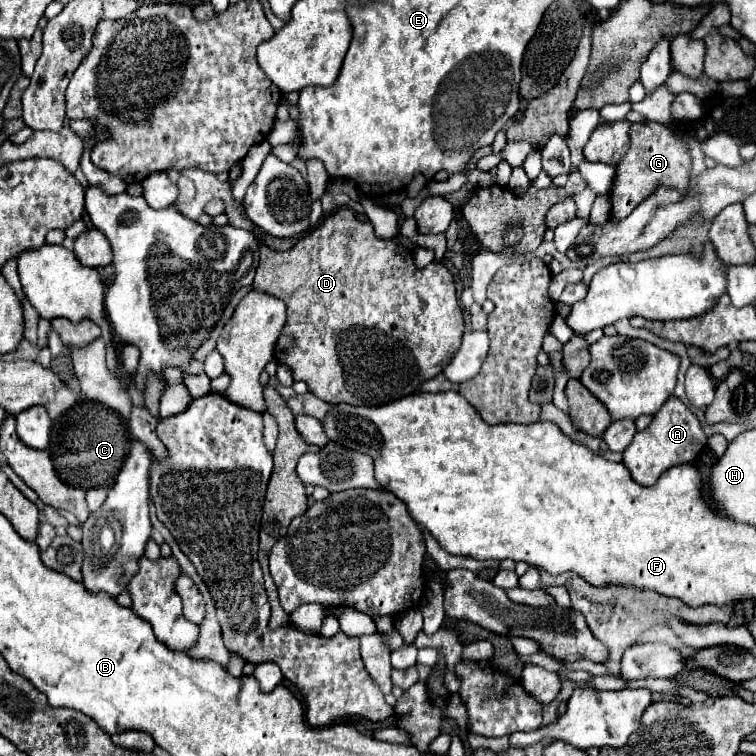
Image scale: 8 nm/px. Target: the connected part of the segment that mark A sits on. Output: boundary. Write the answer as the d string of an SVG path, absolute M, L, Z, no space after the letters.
M671 396L653 416L651 424L635 434L633 442L623 452L623 464L627 464L633 480L637 480L643 486L653 486L667 468L691 462L701 452L703 446L705 434L701 430L697 416L677 396Z

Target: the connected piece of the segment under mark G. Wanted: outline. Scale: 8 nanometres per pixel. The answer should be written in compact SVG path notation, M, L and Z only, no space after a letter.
M643 122L643 124L631 124L631 148L623 156L623 160L617 164L615 180L609 190L609 200L611 200L611 220L623 220L637 208L645 196L651 196L661 184L665 188L689 188L689 178L691 178L691 168L693 160L689 154L687 144L683 144L669 128L657 122Z

